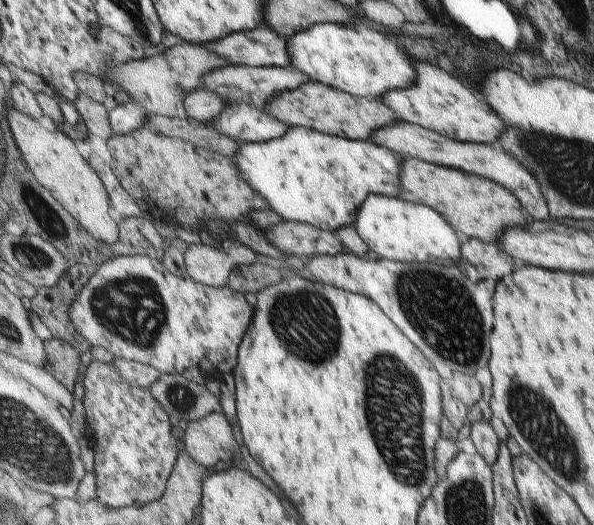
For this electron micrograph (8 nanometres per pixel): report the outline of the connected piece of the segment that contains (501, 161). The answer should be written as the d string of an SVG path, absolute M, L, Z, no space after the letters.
M393 121L392 124L375 130L369 137L369 142L396 152L403 158L411 157L439 164L439 166L449 166L449 168L469 172L469 174L499 183L502 187L507 188L511 194L516 195L521 206L530 213L534 220L545 221L549 219L543 195L538 189L537 182L535 182L536 179L521 166L520 160L514 159L507 151L495 144L487 146L487 144L464 143L456 139L445 138L444 135L405 121Z

